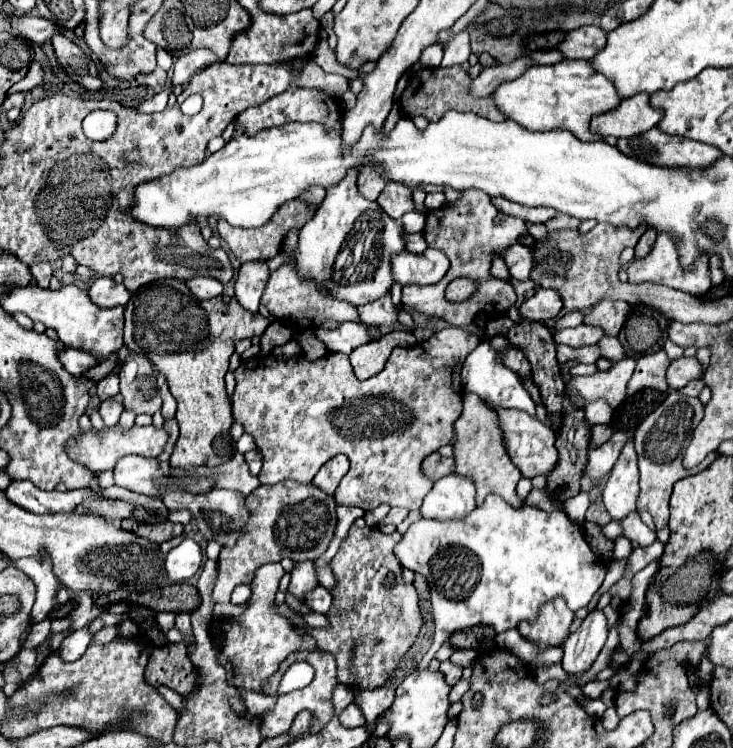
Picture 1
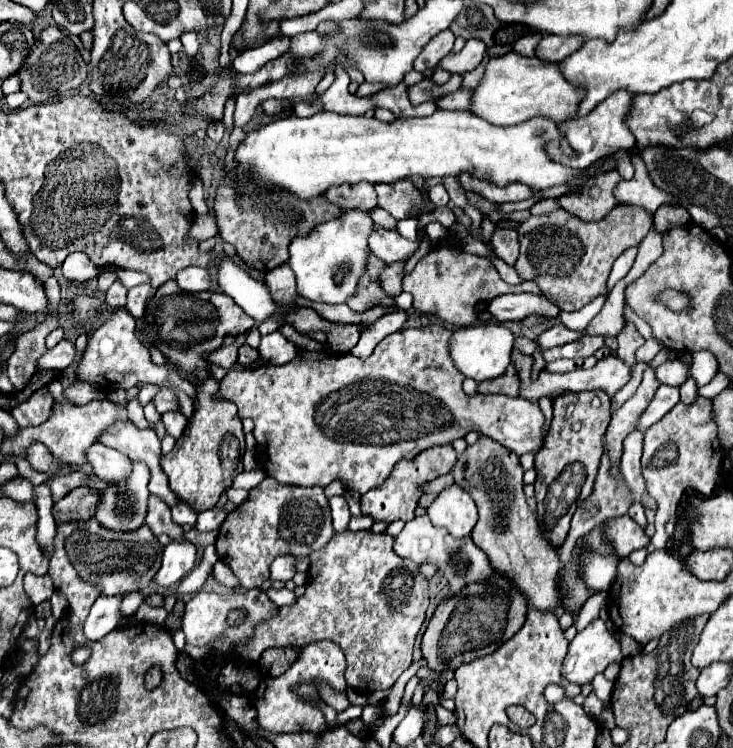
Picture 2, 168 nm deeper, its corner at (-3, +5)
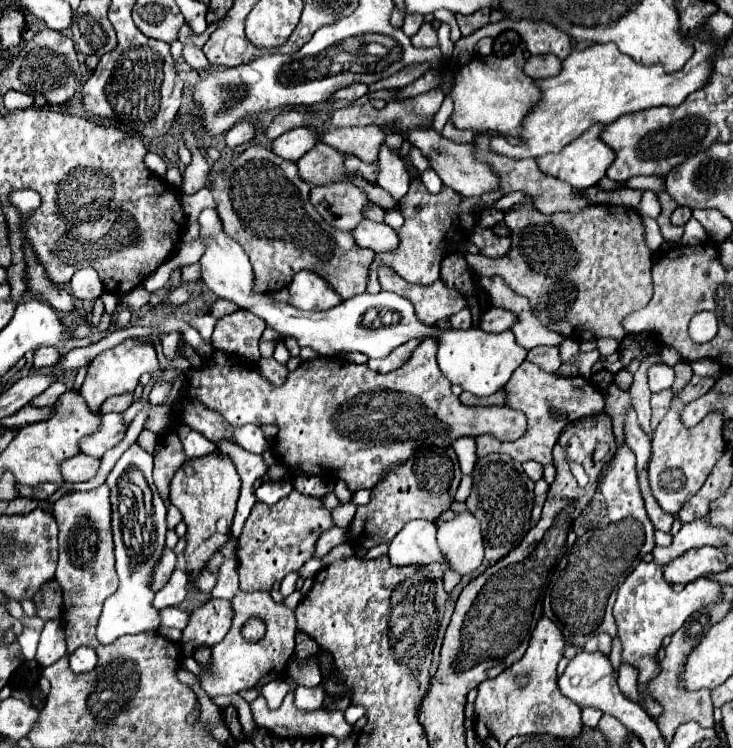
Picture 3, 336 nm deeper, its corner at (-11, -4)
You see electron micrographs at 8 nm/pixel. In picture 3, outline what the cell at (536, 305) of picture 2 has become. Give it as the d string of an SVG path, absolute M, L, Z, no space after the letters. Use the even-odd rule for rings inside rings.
M489 309L479 317L479 329L487 331L487 333L499 333L499 331L507 331L511 329L511 323L515 323L515 315L511 315L509 311L503 309Z

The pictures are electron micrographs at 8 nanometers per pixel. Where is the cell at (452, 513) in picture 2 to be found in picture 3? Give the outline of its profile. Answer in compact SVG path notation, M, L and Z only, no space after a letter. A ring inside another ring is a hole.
M457 513L455 519L445 521L437 529L437 543L447 569L467 575L483 561L483 535L479 521L469 513Z

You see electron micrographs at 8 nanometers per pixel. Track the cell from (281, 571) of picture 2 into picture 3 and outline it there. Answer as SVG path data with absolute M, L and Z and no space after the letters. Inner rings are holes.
M309 559L309 561L299 569L299 573L301 573L303 579L313 579L319 569L321 569L321 559Z

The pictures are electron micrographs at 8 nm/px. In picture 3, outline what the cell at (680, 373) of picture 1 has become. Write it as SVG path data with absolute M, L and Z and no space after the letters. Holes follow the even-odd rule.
M653 363L647 371L647 379L649 379L651 391L665 391L665 389L671 389L671 385L675 381L675 373L665 363Z

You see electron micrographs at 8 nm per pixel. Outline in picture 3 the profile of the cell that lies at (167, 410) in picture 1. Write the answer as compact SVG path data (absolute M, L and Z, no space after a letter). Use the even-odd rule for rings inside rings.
M181 425L179 427L179 435L181 435L181 443L185 447L185 455L189 459L197 459L197 457L203 457L203 455L217 455L219 453L219 449L215 447L215 443L211 443L209 439L205 439L203 435L199 435L191 427Z

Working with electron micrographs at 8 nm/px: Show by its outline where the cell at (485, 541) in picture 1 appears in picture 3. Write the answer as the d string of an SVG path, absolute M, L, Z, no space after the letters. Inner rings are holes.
M409 521L389 543L387 557L391 565L417 565L431 561L443 563L435 533L437 527L431 521Z

